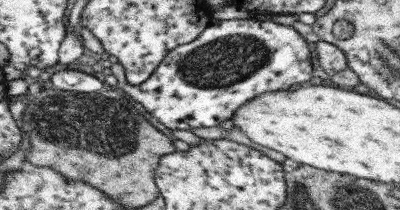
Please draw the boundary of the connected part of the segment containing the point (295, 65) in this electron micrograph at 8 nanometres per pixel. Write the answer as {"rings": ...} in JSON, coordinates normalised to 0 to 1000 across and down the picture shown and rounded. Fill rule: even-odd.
{"rings":[[[533,90],[530,124],[500,181],[433,238],[373,367],[370,390],[350,410],[323,395],[315,329],[295,295],[278,319],[278,400],[348,486],[373,524],[378,552],[425,619],[533,610],[558,571],[578,567],[588,524],[653,448],[713,433],[733,400],[770,400],[783,362],[775,257],[768,200],[725,124],[633,90],[588,105]]]}

